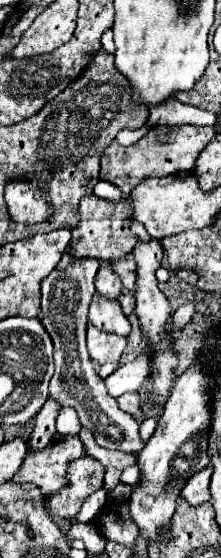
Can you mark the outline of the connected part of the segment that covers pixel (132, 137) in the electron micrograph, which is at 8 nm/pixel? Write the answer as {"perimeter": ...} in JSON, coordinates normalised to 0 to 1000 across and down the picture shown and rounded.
{"perimeter":[[[665,220],[647,228],[615,233],[557,231],[534,238],[525,249],[538,251],[548,260],[575,263],[615,256],[629,249],[656,244],[674,233],[679,228]]]}

